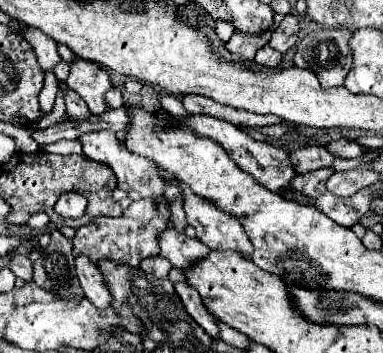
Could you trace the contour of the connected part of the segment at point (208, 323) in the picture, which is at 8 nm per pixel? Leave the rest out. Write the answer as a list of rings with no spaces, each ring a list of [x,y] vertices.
[[[180,281],[180,283],[174,283],[174,291],[178,293],[178,297],[182,299],[188,315],[210,335],[210,337],[218,337],[218,327],[216,327],[216,321],[214,317],[208,313],[208,309],[204,307],[198,291],[194,287],[190,287],[186,281]]]

